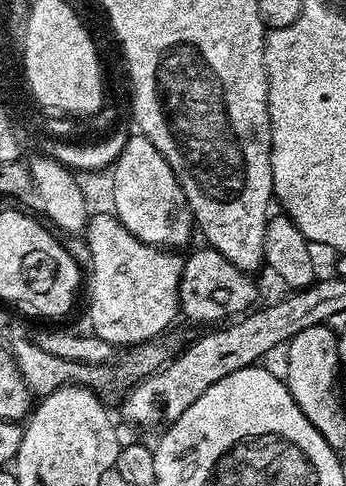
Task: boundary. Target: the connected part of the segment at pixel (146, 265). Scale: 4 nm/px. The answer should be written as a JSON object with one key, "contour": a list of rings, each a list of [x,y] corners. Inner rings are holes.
{"contour":[[[115,214],[93,215],[86,226],[88,255],[92,258],[92,276],[87,276],[88,323],[91,334],[111,343],[113,348],[127,349],[137,343],[148,343],[160,334],[180,315],[180,278],[184,259],[175,250],[155,247],[138,241],[126,225],[122,225]]]}

